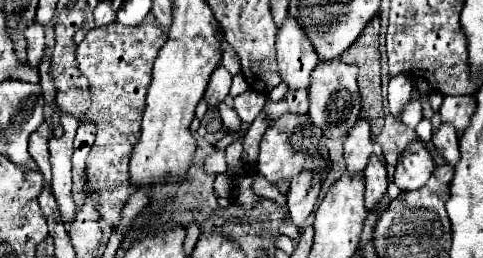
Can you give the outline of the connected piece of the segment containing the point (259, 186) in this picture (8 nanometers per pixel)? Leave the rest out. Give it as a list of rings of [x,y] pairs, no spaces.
[[[253,175],[252,189],[258,196],[275,201],[281,207],[287,207],[287,197],[282,195],[277,186],[268,182],[263,176]]]

